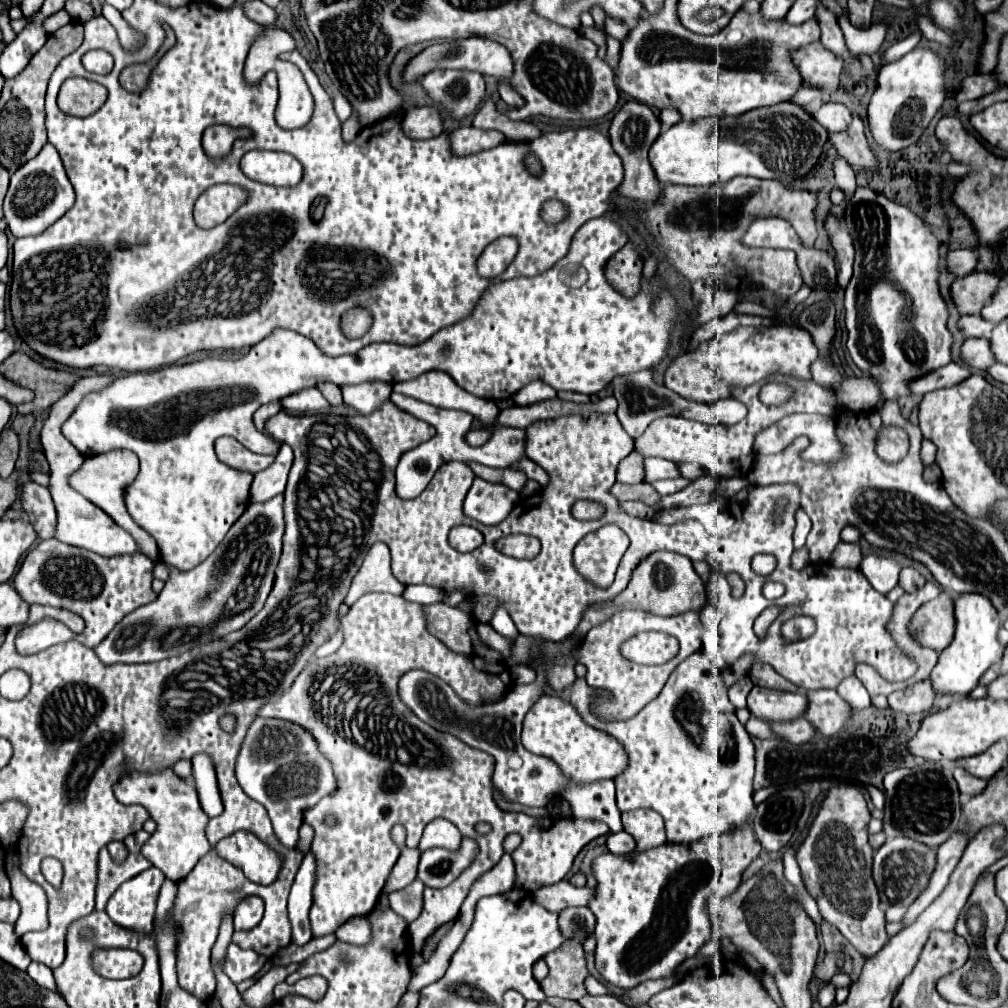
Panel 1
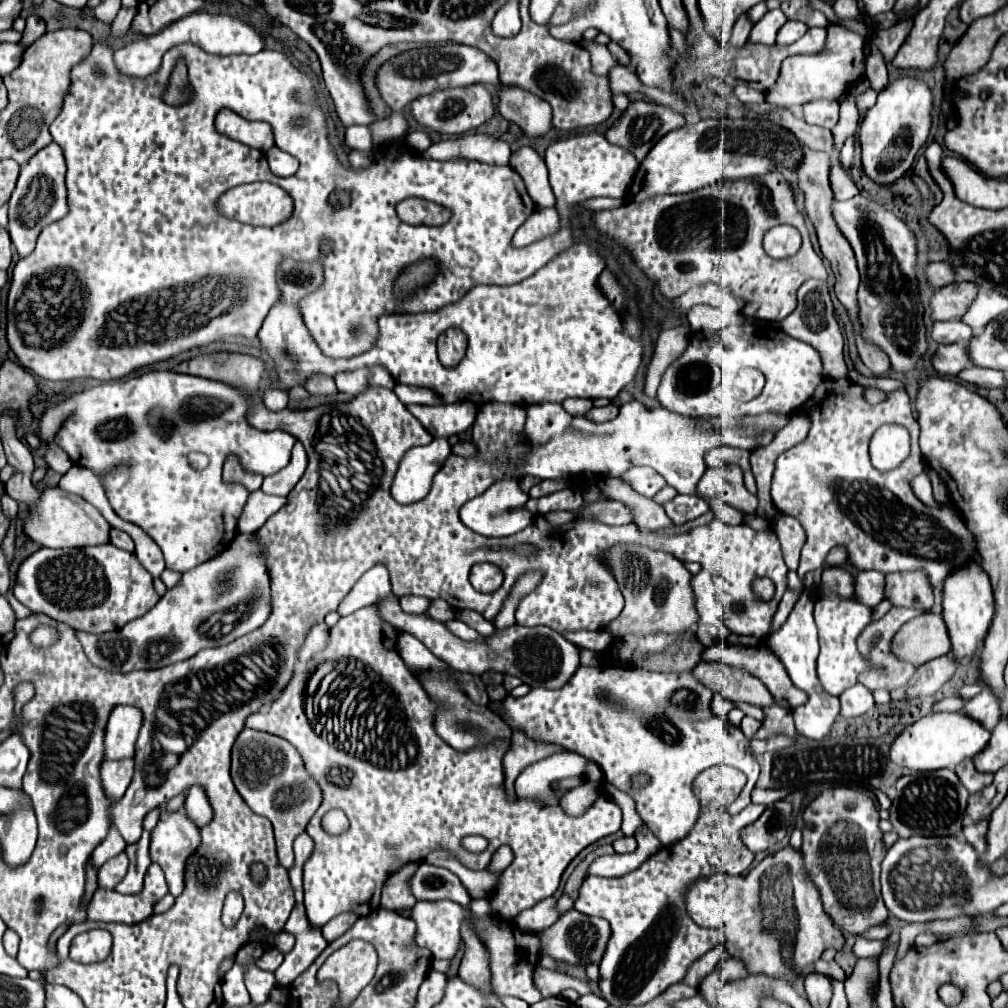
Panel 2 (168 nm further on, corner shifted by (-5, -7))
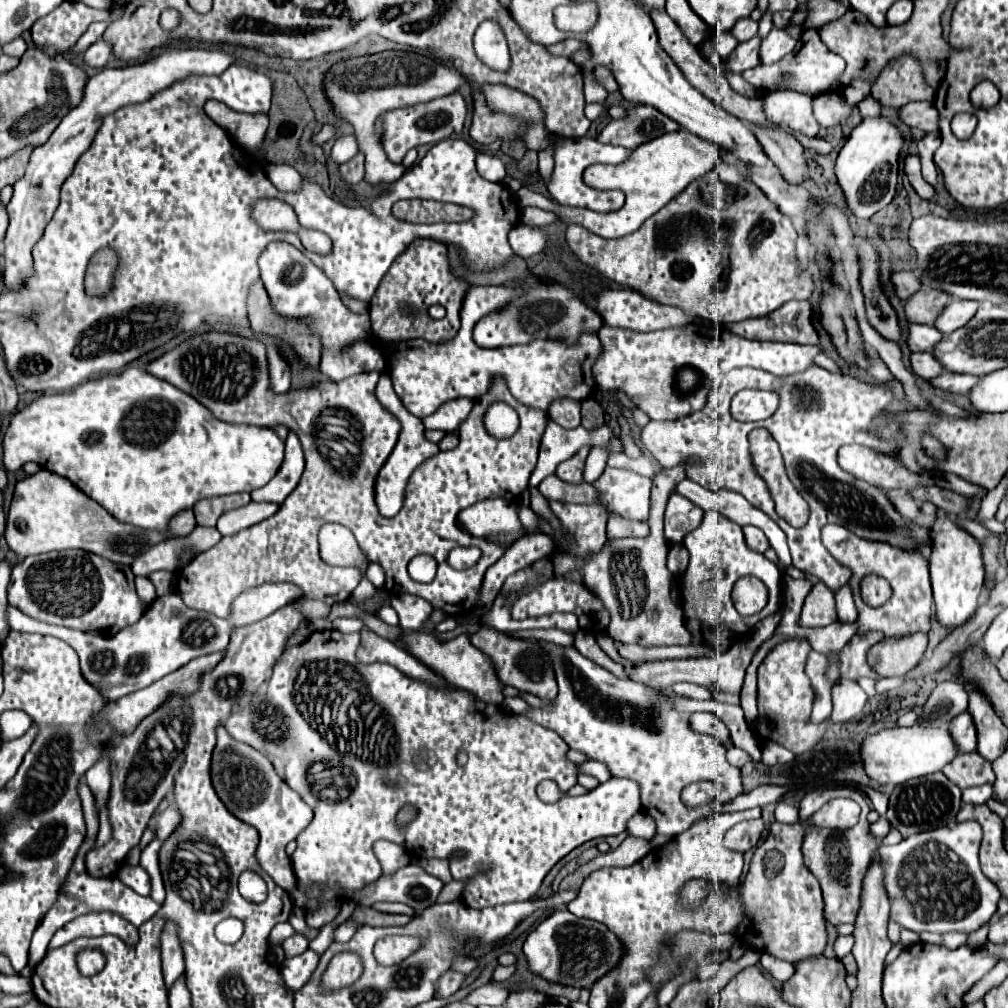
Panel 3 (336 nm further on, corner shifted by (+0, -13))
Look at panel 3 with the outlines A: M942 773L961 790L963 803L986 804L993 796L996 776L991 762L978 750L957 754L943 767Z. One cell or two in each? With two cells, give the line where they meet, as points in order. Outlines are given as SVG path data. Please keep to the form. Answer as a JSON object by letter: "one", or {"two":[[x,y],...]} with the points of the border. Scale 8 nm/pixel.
{"A":{"two":[[992,785],[989,783],[977,784],[961,790]]}}

